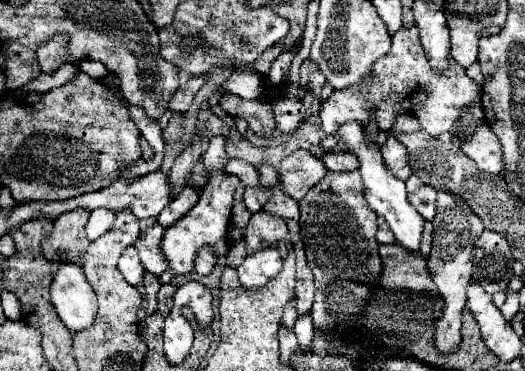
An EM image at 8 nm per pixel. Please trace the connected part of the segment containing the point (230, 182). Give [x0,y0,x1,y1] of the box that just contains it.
[161,135,241,283]

